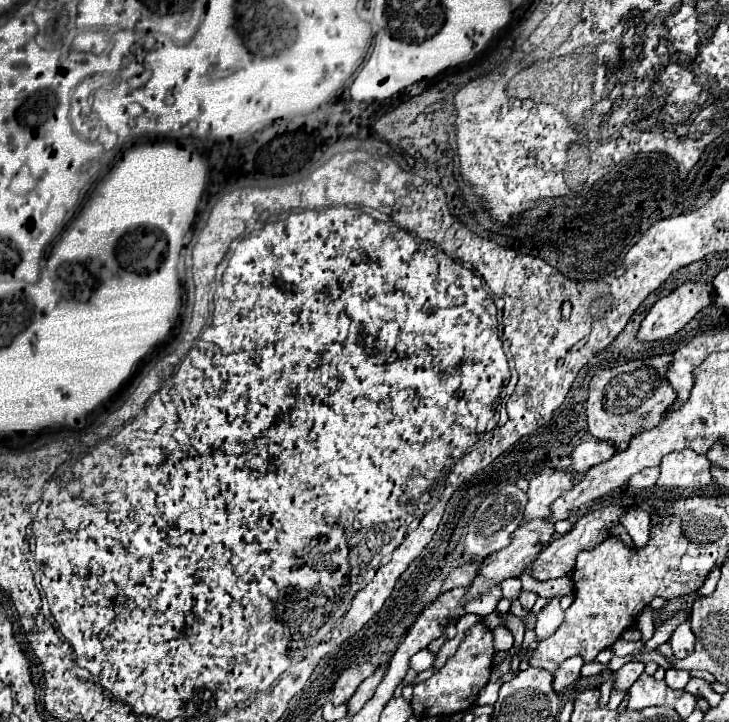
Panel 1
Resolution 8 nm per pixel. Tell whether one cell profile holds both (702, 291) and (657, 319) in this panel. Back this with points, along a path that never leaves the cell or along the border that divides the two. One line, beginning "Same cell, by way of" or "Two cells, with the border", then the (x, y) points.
Same cell, by way of (679, 316)

